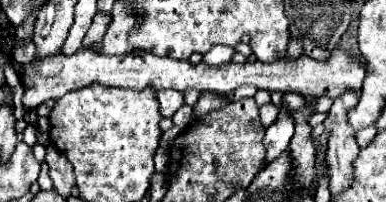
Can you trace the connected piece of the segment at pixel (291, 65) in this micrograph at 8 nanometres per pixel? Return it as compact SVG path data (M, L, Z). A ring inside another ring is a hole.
M81 48L73 56L63 56L55 54L51 58L43 58L39 66L25 64L23 66L23 106L25 108L37 108L41 102L47 102L51 98L61 98L71 90L79 90L91 84L103 84L103 86L117 86L125 90L201 90L201 92L217 92L217 94L227 94L239 86L255 86L263 88L269 92L297 92L303 94L305 98L313 100L317 96L329 96L337 98L347 86L359 92L359 86L363 84L363 64L351 60L351 56L343 50L333 50L327 60L315 60L311 56L299 56L295 62L277 60L277 62L245 62L245 64L235 64L227 62L227 66L207 66L205 62L199 62L197 66L185 62L185 60L175 60L167 56L155 56L151 52L137 52L137 54L121 54L121 56L99 56L91 54L89 50Z

